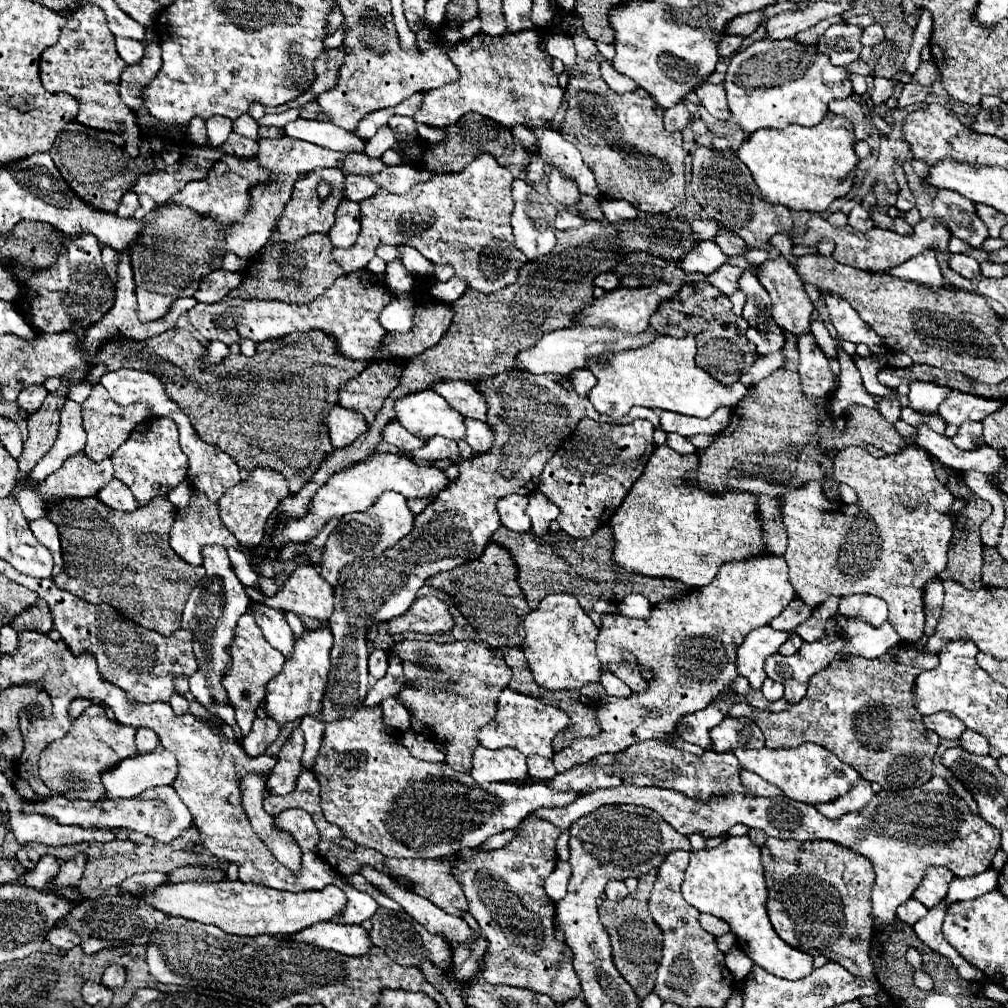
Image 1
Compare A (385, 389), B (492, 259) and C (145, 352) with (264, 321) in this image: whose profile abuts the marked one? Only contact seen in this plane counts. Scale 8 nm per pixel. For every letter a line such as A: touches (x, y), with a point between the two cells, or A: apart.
A: touches (377, 360)
B: touches (356, 270)
C: touches (325, 336)

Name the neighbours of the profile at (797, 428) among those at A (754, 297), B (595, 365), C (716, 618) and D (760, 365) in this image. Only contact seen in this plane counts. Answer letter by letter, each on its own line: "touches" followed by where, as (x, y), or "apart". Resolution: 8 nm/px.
A: touches (783, 343)
B: touches (742, 398)
C: touches (775, 554)
D: touches (772, 372)

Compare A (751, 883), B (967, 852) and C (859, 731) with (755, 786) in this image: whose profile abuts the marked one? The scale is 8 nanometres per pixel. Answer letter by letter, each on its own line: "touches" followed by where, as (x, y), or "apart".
A: apart
B: touches (761, 796)
C: apart

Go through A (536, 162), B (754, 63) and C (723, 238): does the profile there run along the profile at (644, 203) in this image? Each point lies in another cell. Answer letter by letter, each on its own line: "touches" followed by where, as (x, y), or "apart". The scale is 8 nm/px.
A: touches (584, 163)
B: apart
C: apart

